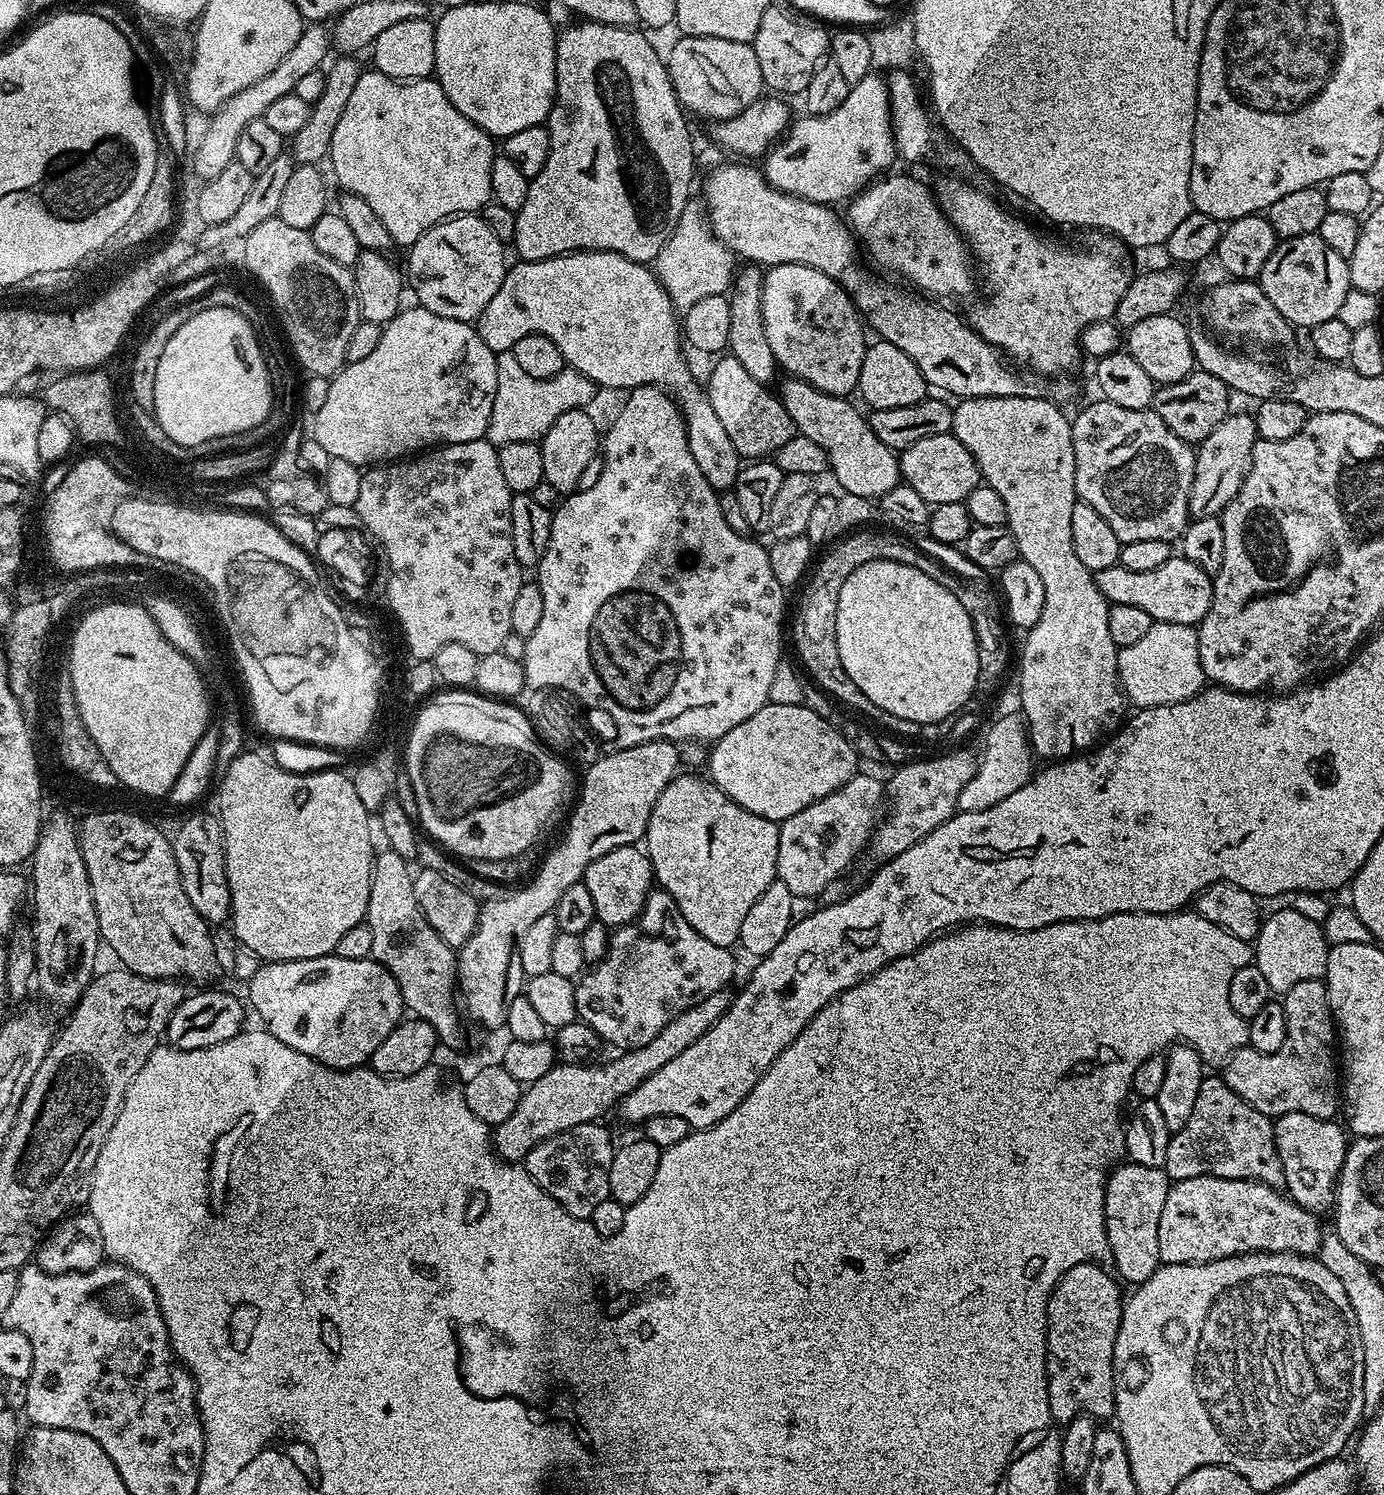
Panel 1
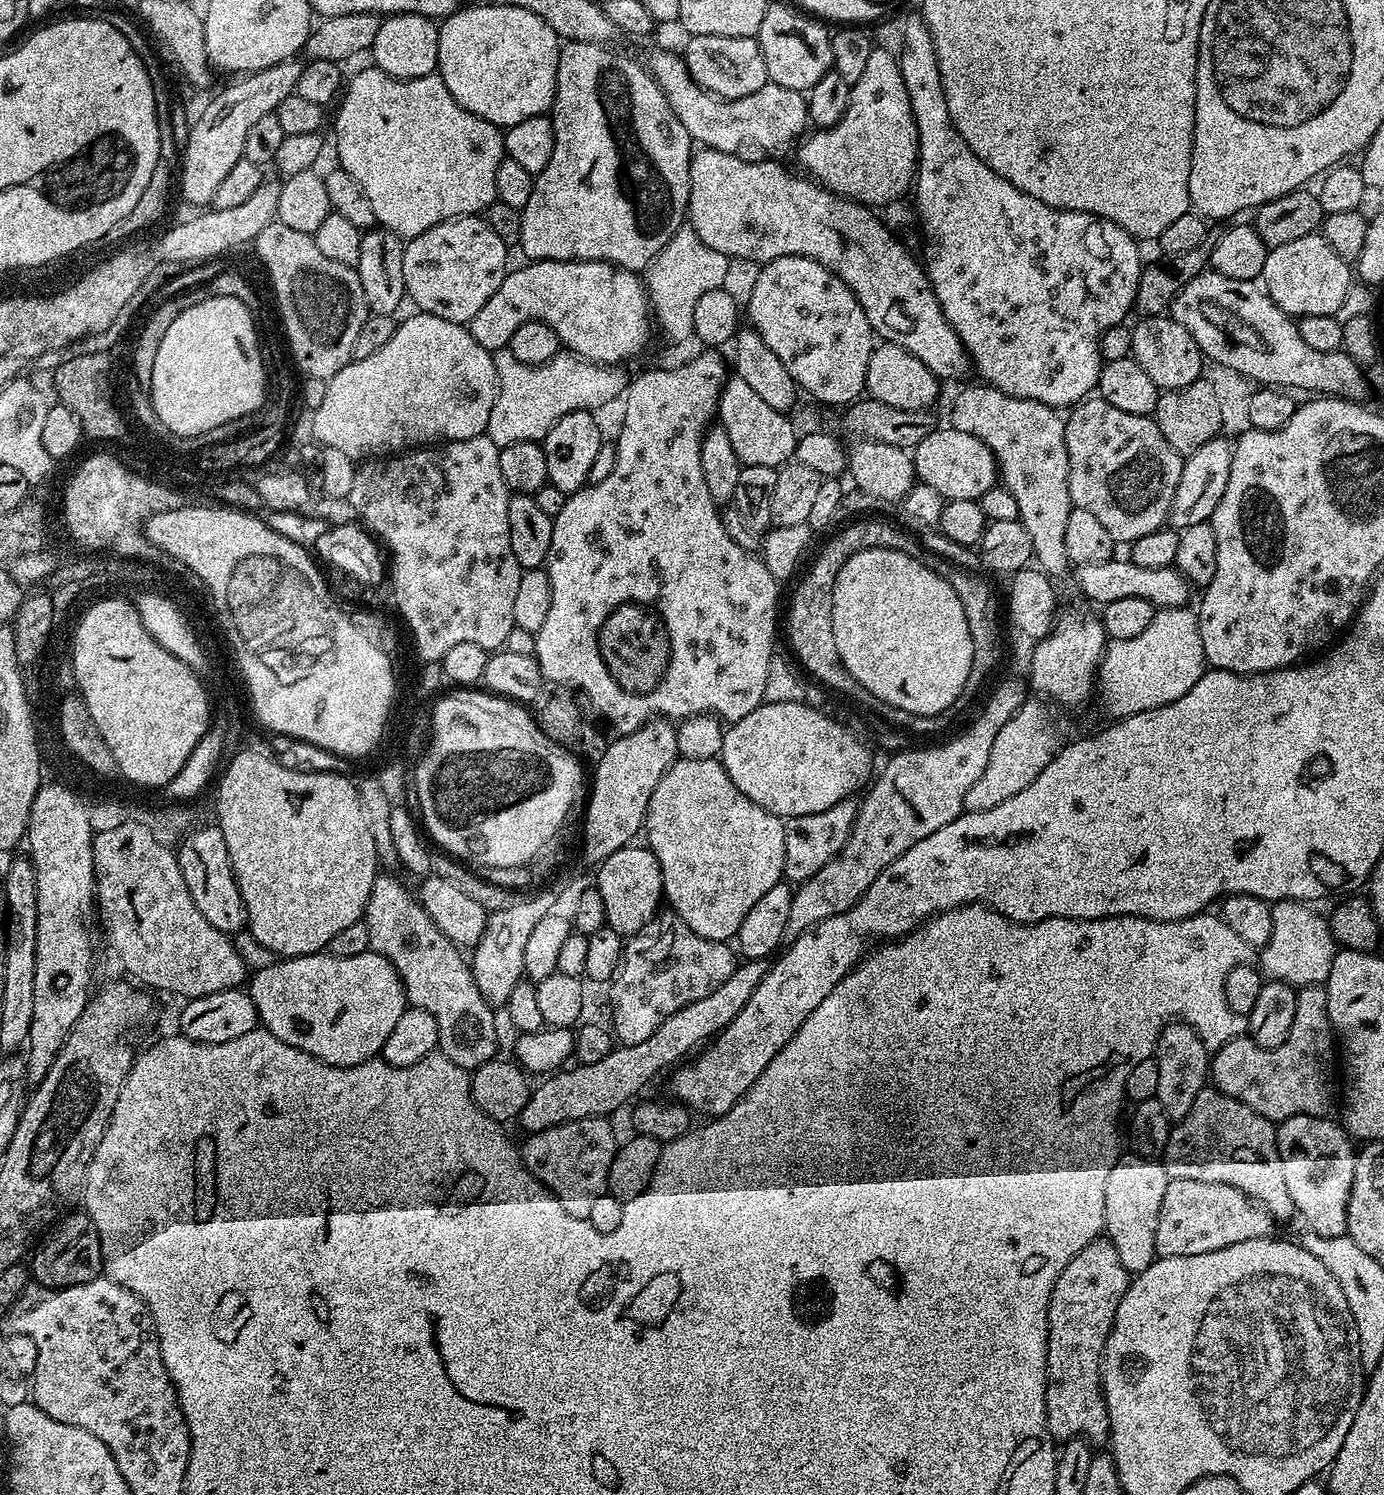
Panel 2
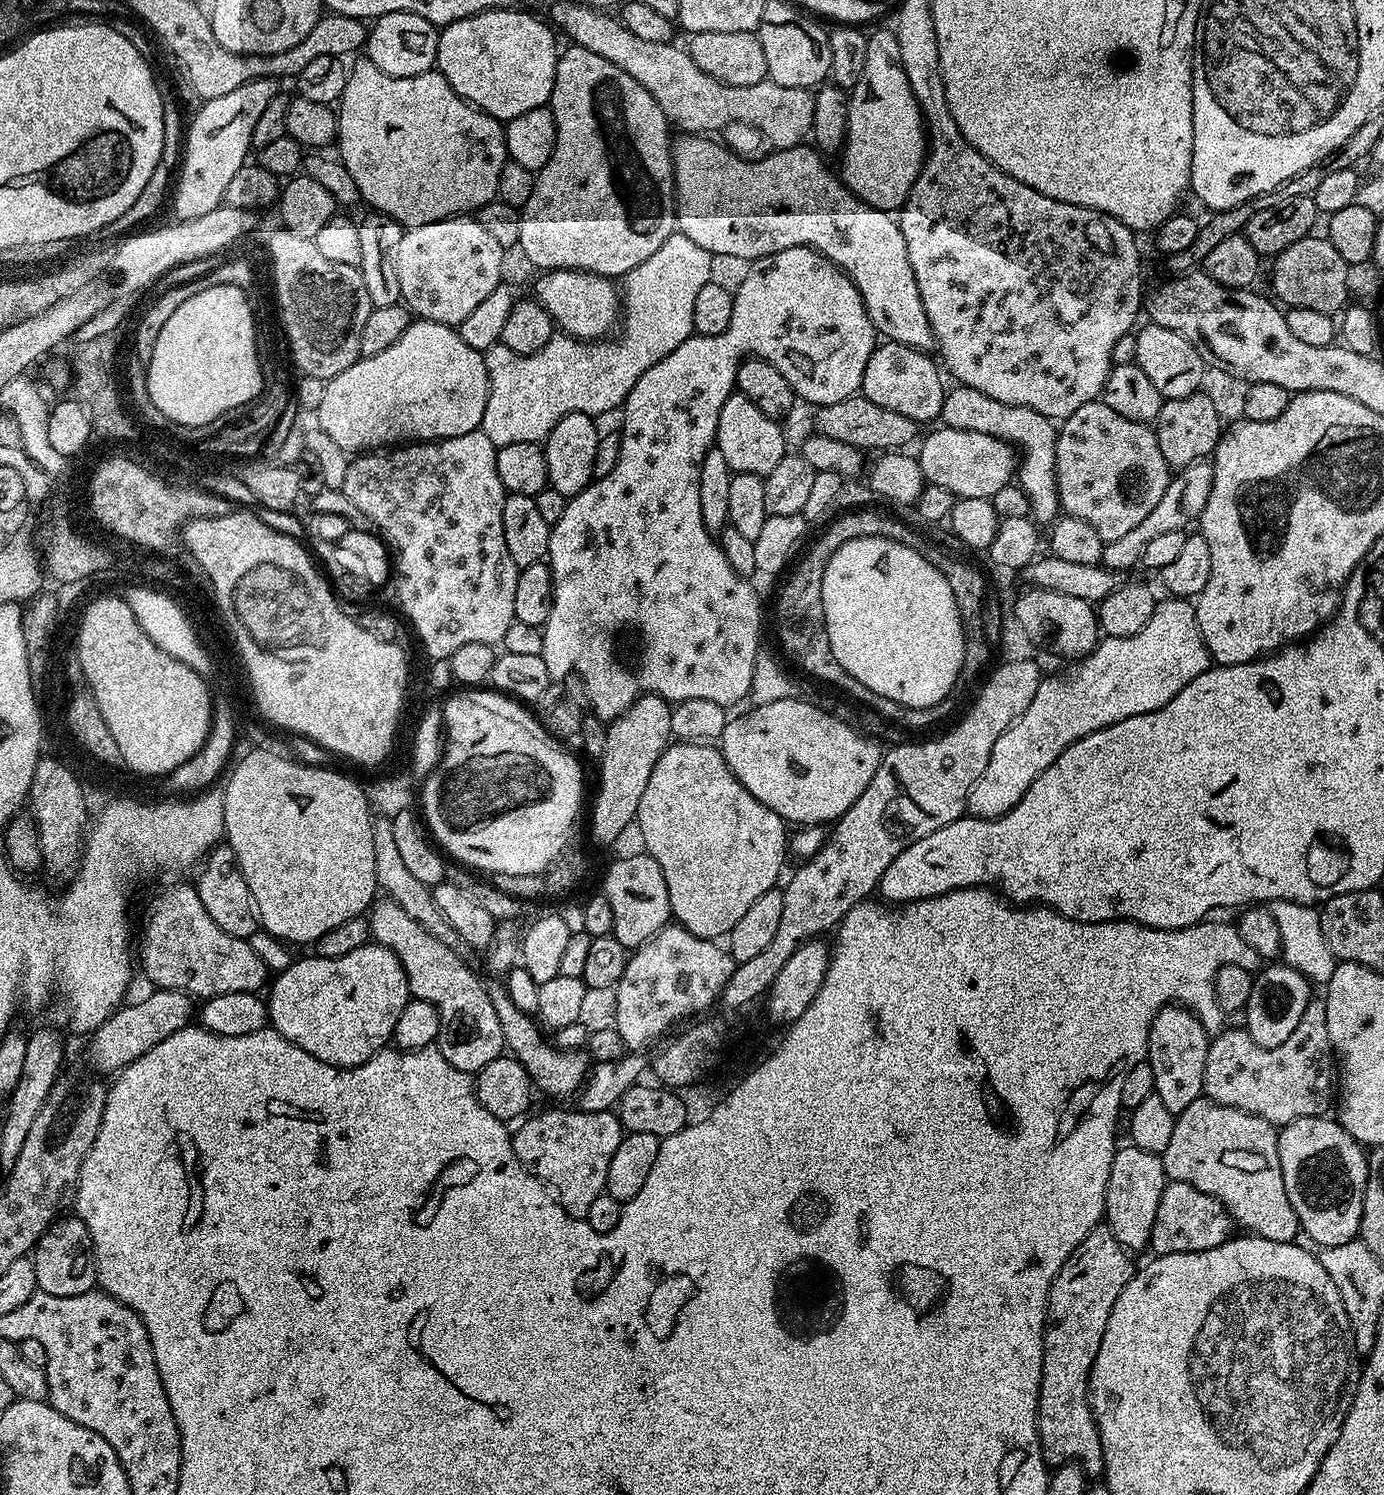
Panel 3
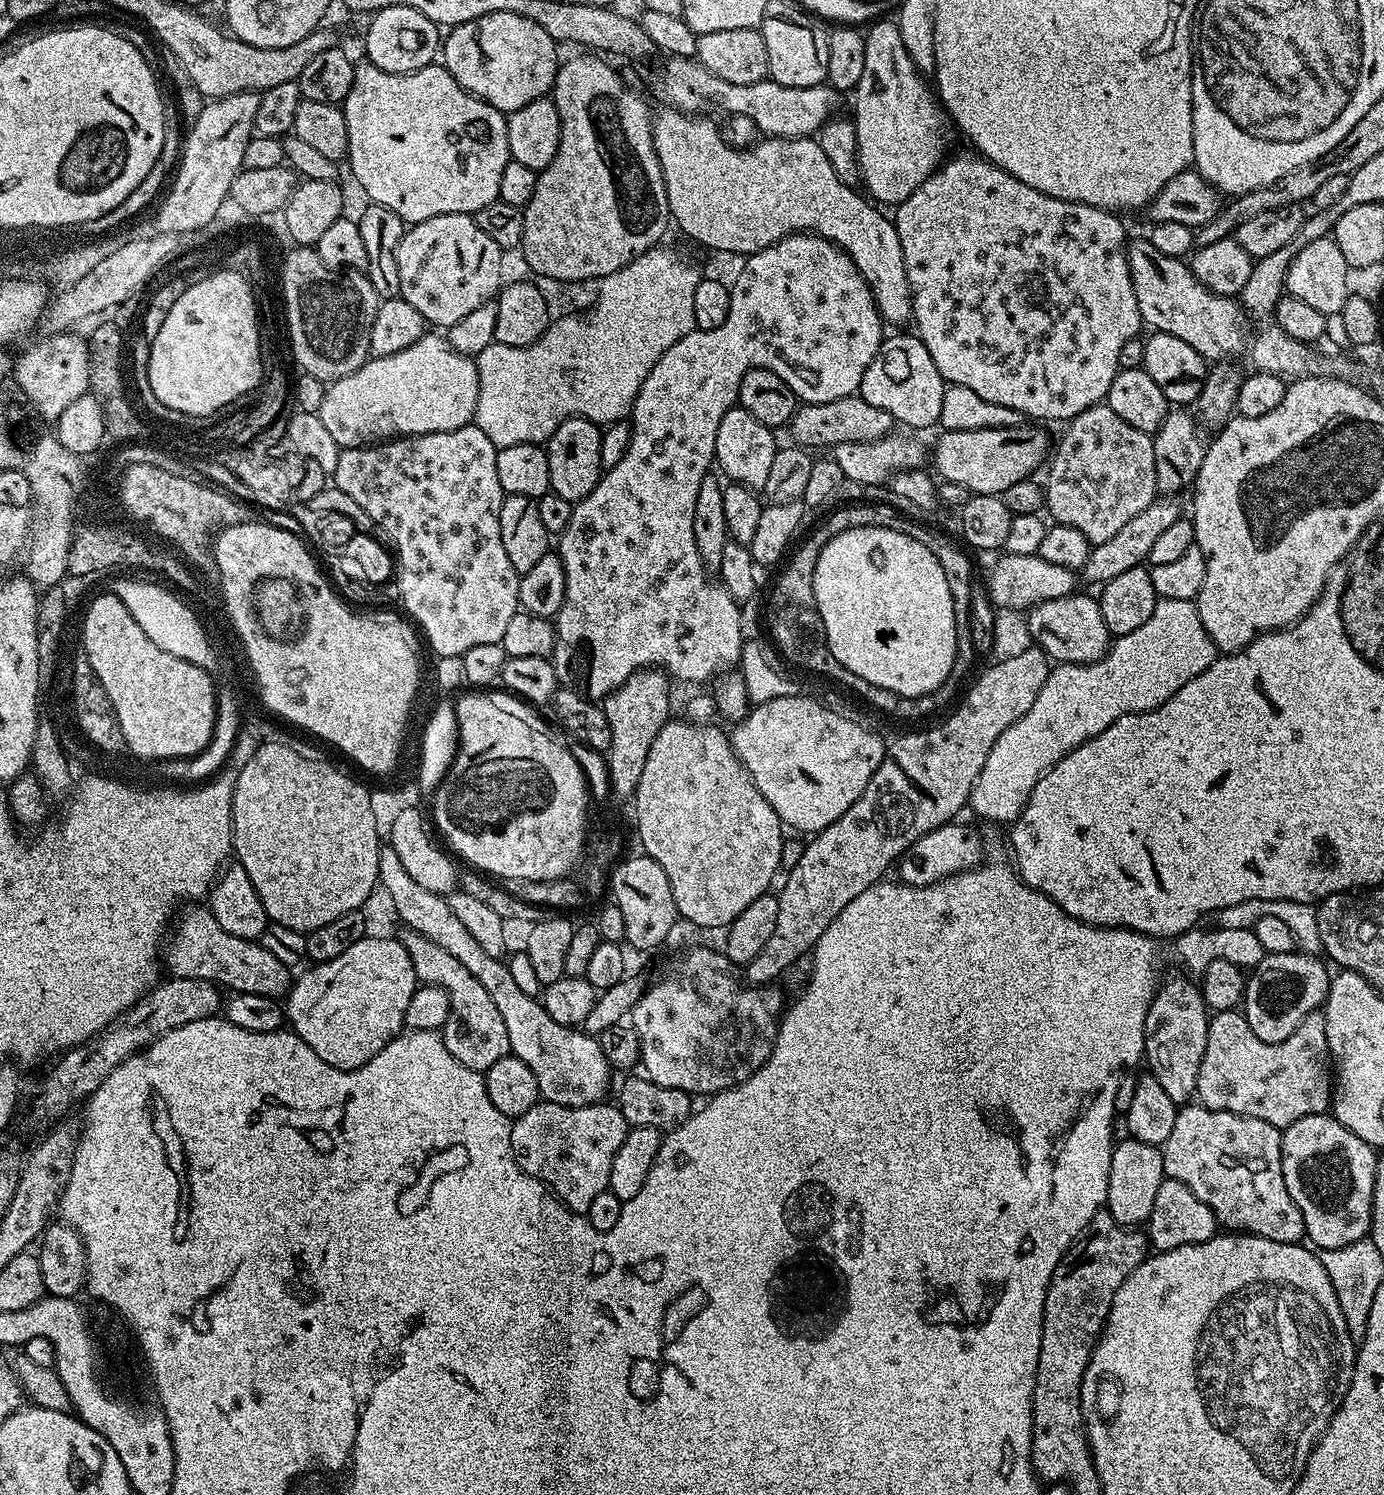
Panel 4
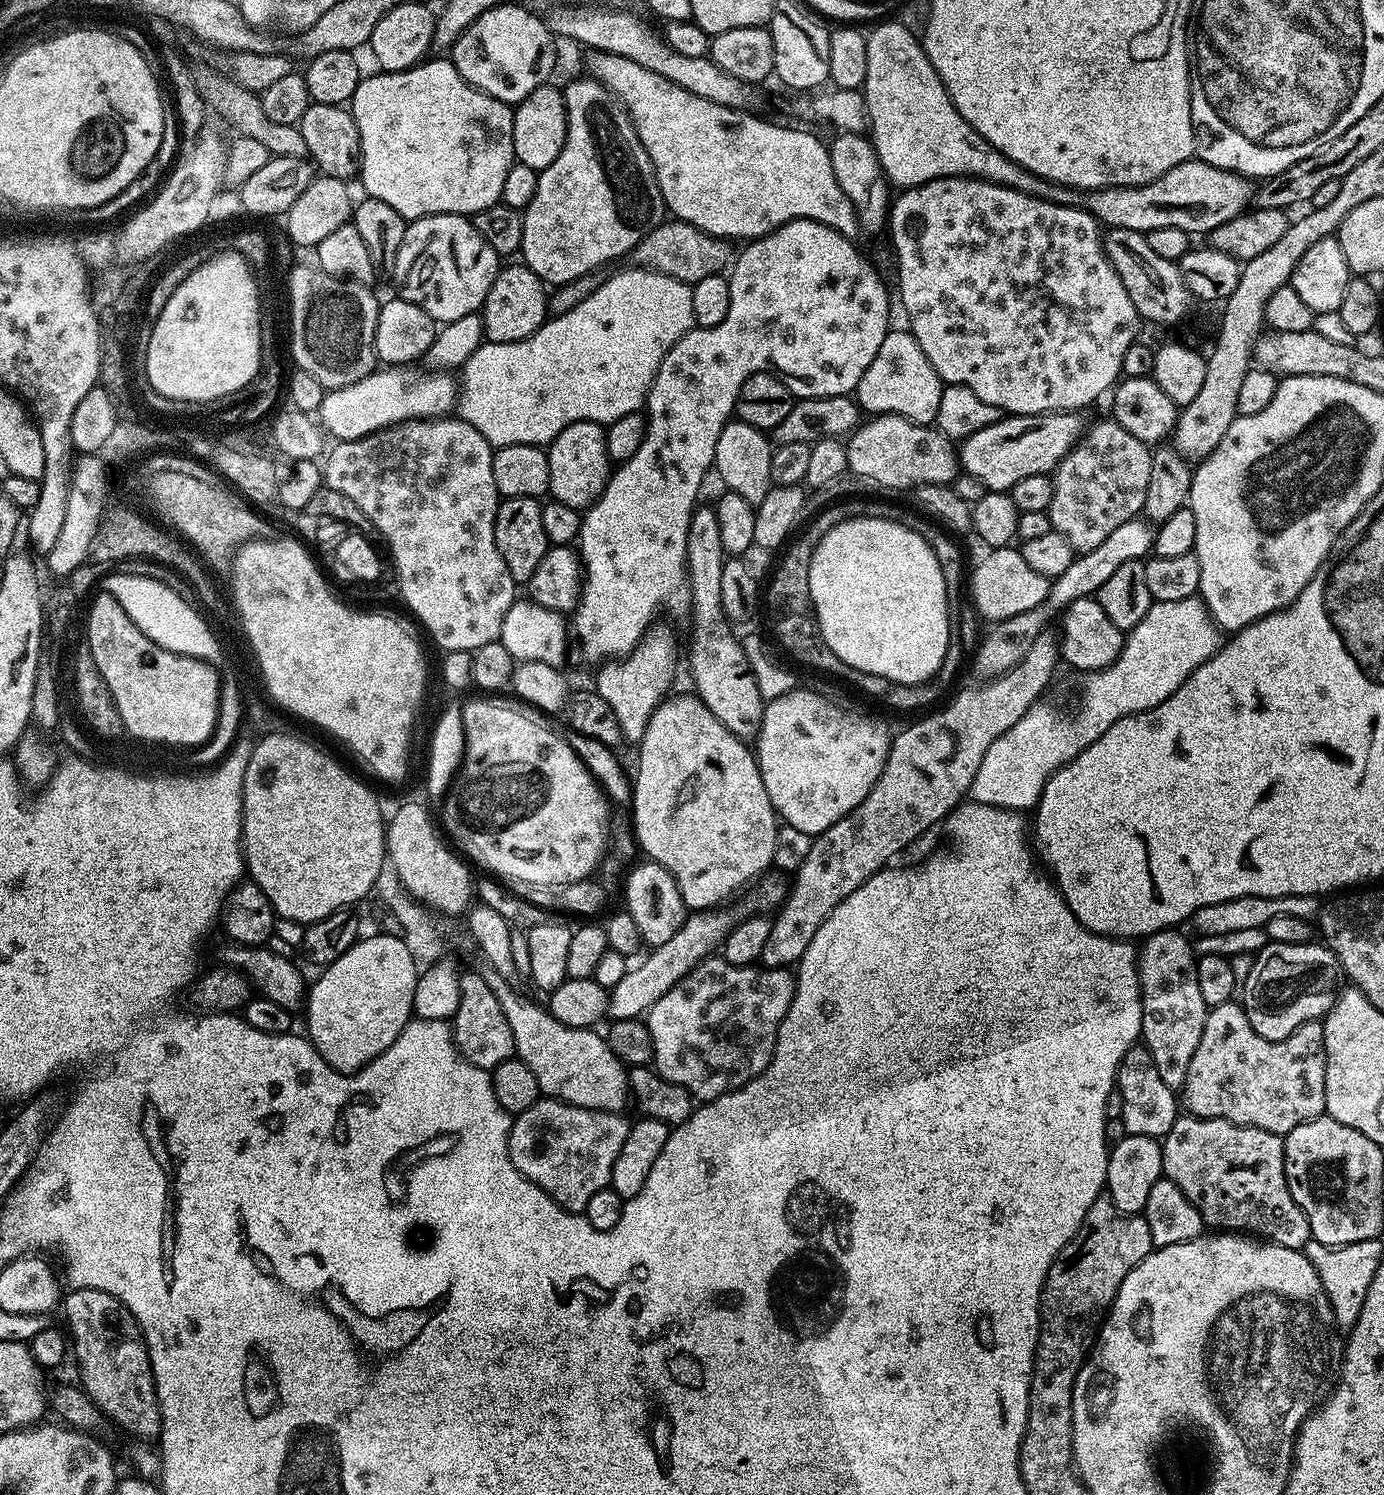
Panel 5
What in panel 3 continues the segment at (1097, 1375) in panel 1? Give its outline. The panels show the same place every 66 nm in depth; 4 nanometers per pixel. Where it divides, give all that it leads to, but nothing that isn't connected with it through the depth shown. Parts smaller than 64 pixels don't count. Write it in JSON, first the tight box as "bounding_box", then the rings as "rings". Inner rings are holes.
{"bounding_box":[1036,1226,1134,1478],"rings":[[[1097,1226],[1078,1242],[1075,1250],[1061,1265],[1056,1281],[1048,1291],[1048,1314],[1044,1325],[1044,1357],[1042,1358],[1042,1382],[1036,1411],[1036,1425],[1040,1435],[1040,1449],[1044,1451],[1044,1463],[1059,1466],[1069,1462],[1082,1465],[1085,1476],[1100,1478],[1104,1475],[1104,1455],[1098,1434],[1096,1419],[1088,1404],[1088,1383],[1094,1358],[1098,1358],[1098,1346],[1102,1346],[1102,1334],[1106,1334],[1106,1322],[1110,1322],[1110,1310],[1118,1302],[1118,1294],[1130,1282],[1134,1271],[1133,1257],[1114,1238],[1107,1226]]]}

